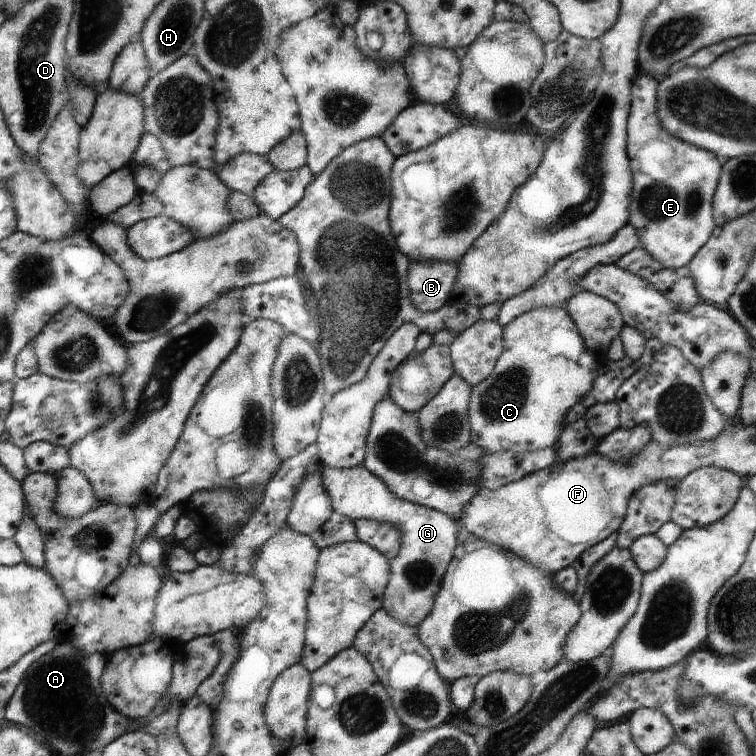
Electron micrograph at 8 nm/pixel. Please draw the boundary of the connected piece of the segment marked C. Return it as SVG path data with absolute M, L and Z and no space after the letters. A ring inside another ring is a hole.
M563 307L526 311L503 326L504 352L486 380L471 387L472 442L486 453L524 452L555 448L566 430L568 413L594 388L598 361L583 344L574 321Z

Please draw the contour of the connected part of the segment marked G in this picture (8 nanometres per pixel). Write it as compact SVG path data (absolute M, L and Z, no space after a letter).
M363 464L349 469L325 467L322 472L323 485L330 495L332 510L354 521L374 519L381 523L398 526L401 534L401 547L396 558L390 560L391 580L386 588L383 609L392 618L408 626L418 627L430 614L433 600L441 587L452 554L456 546L456 522L447 514L417 505L394 494L381 478Z

